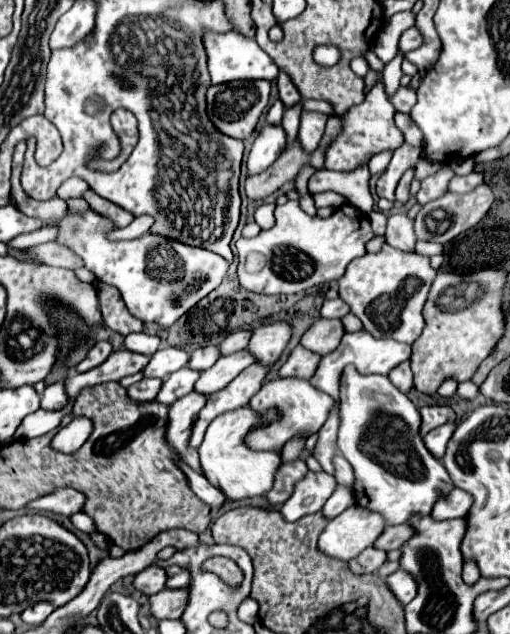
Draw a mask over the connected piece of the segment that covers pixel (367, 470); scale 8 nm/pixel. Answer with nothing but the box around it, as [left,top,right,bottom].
[337,367,451,525]

